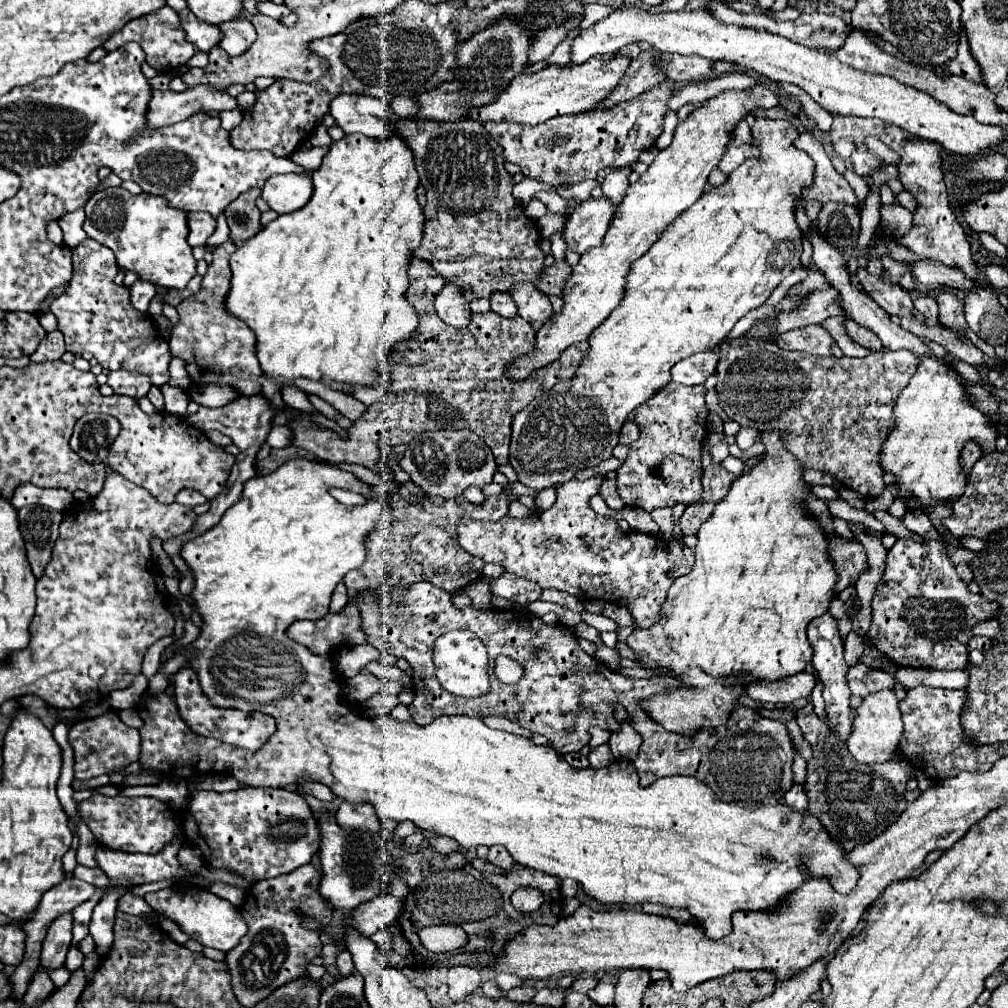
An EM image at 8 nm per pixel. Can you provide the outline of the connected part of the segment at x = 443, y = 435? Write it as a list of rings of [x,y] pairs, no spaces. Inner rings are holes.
[[[455,430],[455,432],[423,432],[413,442],[407,444],[407,450],[403,454],[403,460],[399,466],[411,476],[411,480],[429,496],[441,496],[441,498],[455,498],[461,496],[465,488],[477,486],[483,488],[493,480],[493,472],[497,470],[495,458],[487,444],[471,430]]]

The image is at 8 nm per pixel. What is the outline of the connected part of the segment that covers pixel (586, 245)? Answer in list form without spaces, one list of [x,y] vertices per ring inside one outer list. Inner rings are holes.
[[[589,198],[581,202],[569,216],[563,230],[563,240],[567,242],[567,248],[583,254],[593,246],[599,246],[615,212],[617,206],[607,198]]]

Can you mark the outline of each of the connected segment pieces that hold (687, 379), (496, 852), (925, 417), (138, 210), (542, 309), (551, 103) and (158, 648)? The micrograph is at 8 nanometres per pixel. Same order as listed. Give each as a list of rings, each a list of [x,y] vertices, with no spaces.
[[[715,352],[693,354],[693,356],[677,362],[677,366],[673,366],[671,378],[677,384],[697,386],[697,384],[703,384],[715,372],[715,366],[717,366],[717,354]]]
[[[493,846],[489,848],[489,858],[487,858],[491,864],[503,868],[503,870],[511,870],[515,866],[515,860],[511,858],[511,854],[503,848],[503,846]]]
[[[925,360],[895,402],[895,424],[881,446],[879,462],[887,474],[895,476],[899,498],[905,500],[907,508],[909,500],[917,498],[919,508],[909,508],[911,512],[963,496],[967,476],[959,464],[959,456],[965,442],[977,442],[983,454],[995,450],[999,432],[985,422],[985,414],[973,410],[973,406],[961,398],[961,390],[965,390],[965,386],[961,386],[961,376],[953,366],[947,366],[945,360]]]
[[[119,186],[95,192],[85,204],[85,214],[87,236],[111,248],[123,270],[131,270],[141,280],[169,290],[185,288],[195,276],[197,262],[185,238],[185,212],[173,210],[165,198],[133,196]]]
[[[517,282],[509,288],[511,298],[517,304],[519,316],[527,322],[545,322],[553,314],[551,302],[531,282]]]
[[[601,54],[601,56],[589,58],[587,62],[579,66],[551,64],[537,74],[517,74],[493,102],[479,108],[479,114],[475,114],[475,108],[473,108],[467,112],[465,118],[477,120],[477,122],[513,122],[513,124],[537,126],[555,116],[589,112],[589,110],[595,110],[601,104],[601,98],[605,98],[605,94],[609,94],[609,90],[613,90],[613,86],[619,84],[629,64],[631,60],[623,54],[617,54],[617,56]]]
[[[165,636],[165,638],[157,640],[157,644],[153,644],[153,646],[145,652],[145,658],[143,658],[143,674],[145,674],[147,678],[151,678],[151,676],[157,672],[157,668],[161,666],[161,652],[163,652],[163,648],[171,646],[173,642],[175,642],[173,636]]]

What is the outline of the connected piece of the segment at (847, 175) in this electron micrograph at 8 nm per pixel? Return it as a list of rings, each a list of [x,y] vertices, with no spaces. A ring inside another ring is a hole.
[[[846,170],[843,173],[844,178],[847,180],[849,185],[853,188],[857,199],[861,202],[864,202],[869,195],[870,189],[866,184],[866,181],[863,177],[858,176],[852,170]]]

